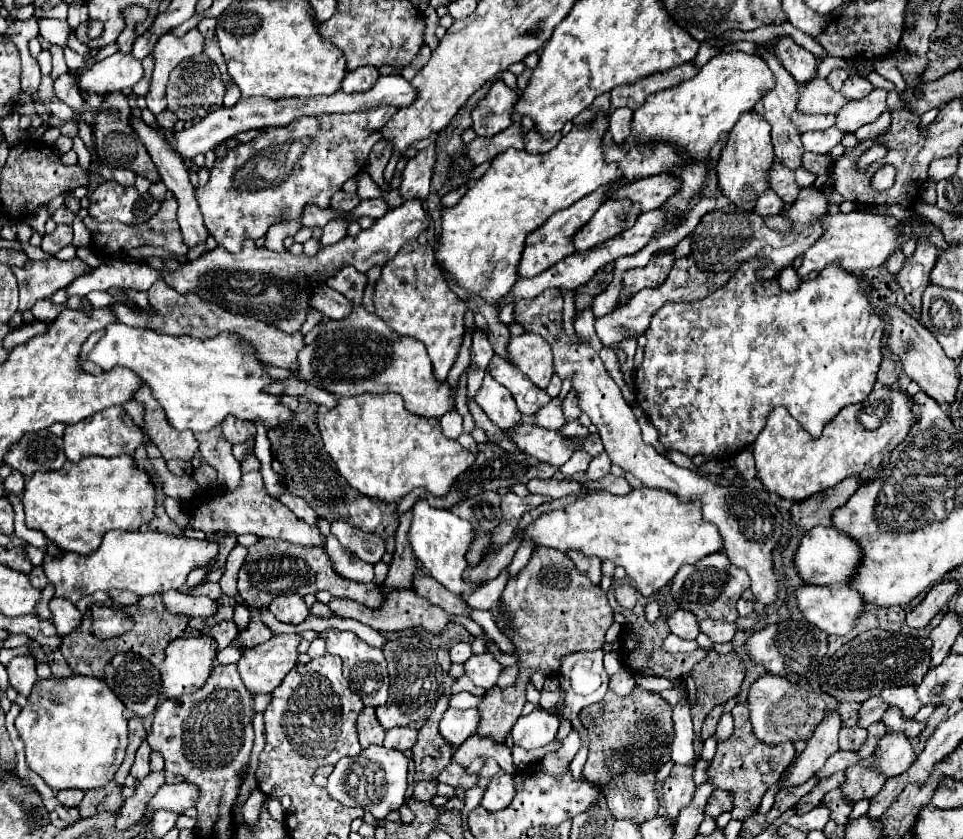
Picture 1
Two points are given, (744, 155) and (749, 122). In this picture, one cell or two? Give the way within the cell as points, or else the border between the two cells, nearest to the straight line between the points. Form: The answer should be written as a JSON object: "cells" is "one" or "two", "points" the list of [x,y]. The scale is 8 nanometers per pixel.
{"cells":"one","points":[[738,139]]}

